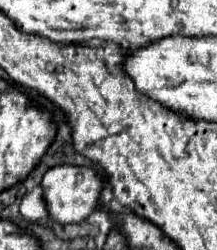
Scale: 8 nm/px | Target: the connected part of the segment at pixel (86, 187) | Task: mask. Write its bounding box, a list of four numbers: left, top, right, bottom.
[42,165,102,225]

